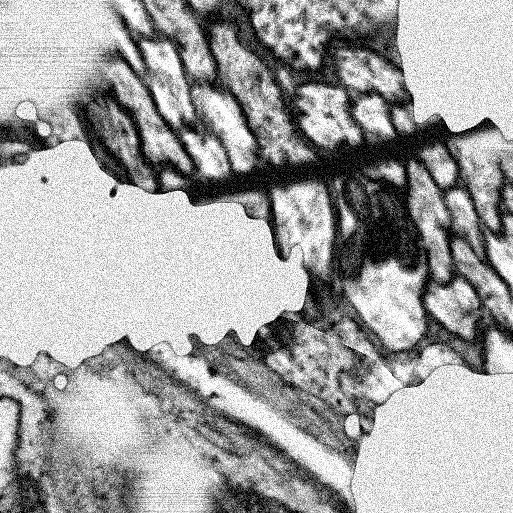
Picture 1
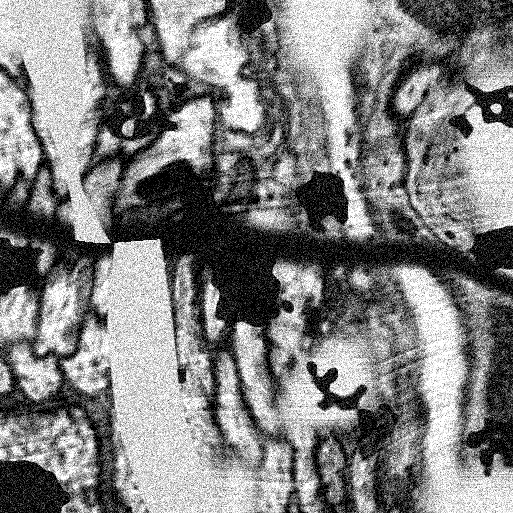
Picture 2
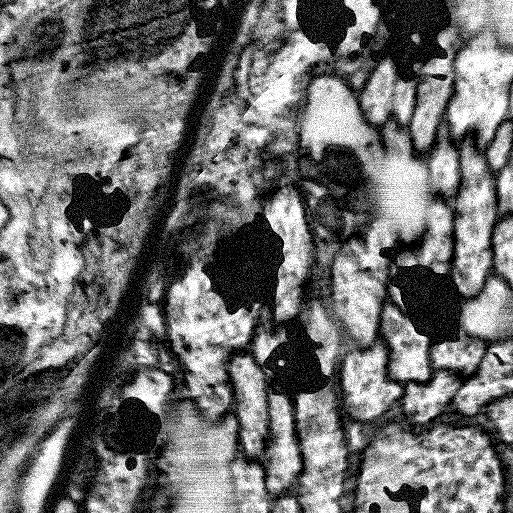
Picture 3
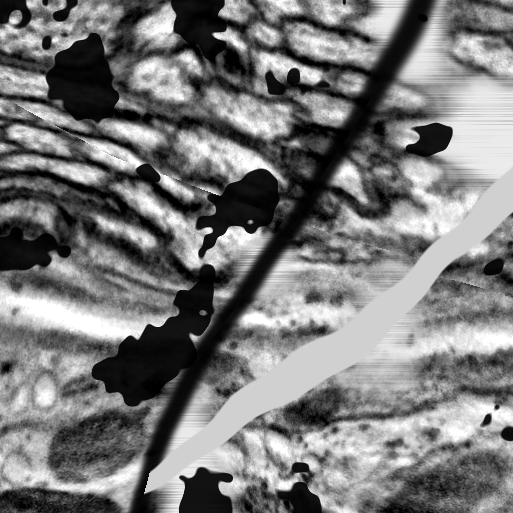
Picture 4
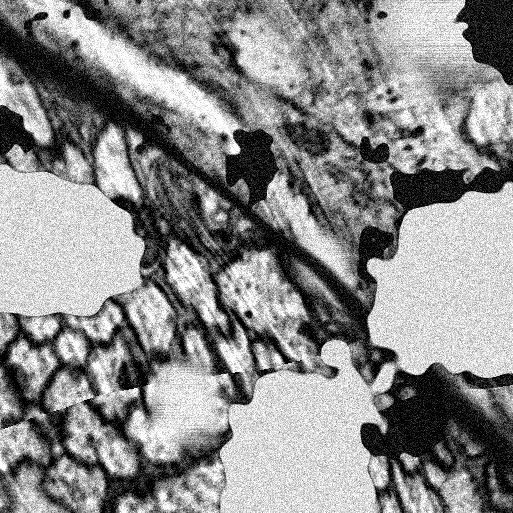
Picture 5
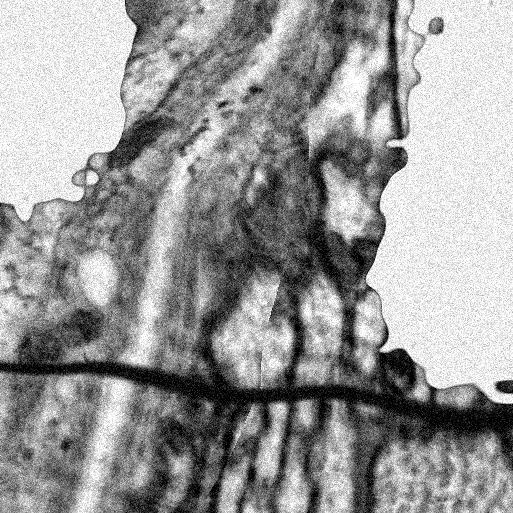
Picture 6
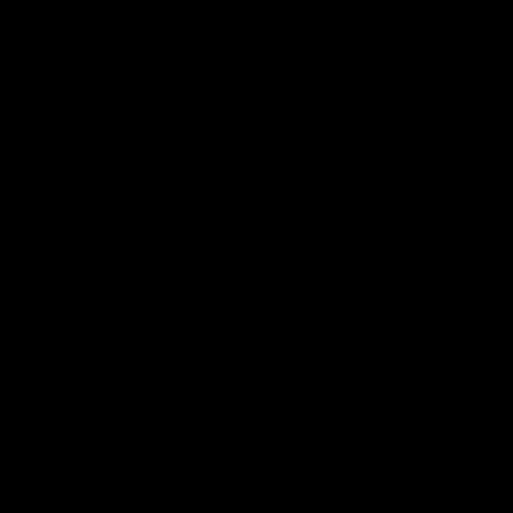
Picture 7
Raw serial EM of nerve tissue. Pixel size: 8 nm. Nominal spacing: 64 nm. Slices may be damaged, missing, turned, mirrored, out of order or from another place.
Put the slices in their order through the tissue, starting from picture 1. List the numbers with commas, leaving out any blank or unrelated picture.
1, 3, 2, 5, 6, 4

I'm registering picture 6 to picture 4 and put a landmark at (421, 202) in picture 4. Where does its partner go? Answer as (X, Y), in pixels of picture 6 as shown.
(354, 123)

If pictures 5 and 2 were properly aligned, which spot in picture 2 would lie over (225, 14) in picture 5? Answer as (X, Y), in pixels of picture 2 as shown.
(406, 28)

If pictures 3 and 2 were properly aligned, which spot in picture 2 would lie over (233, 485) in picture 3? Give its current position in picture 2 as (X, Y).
(293, 467)

